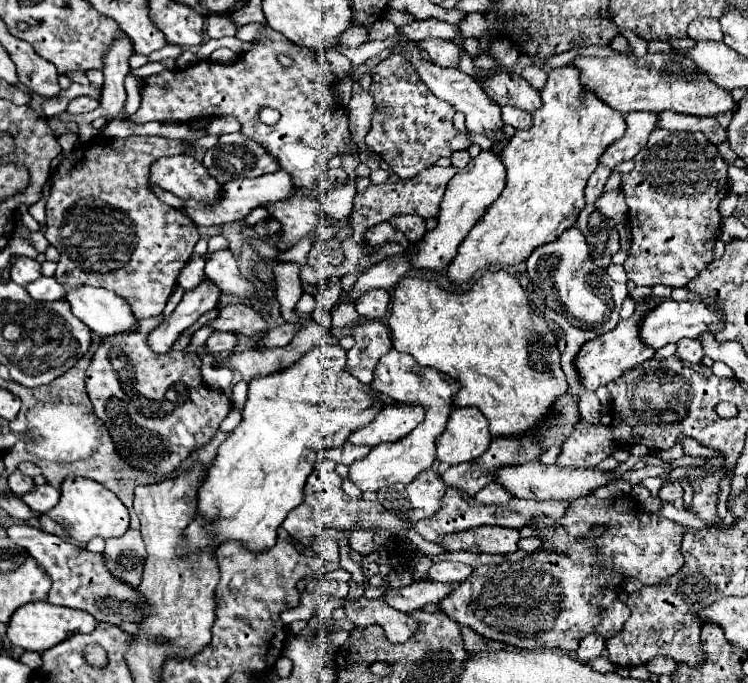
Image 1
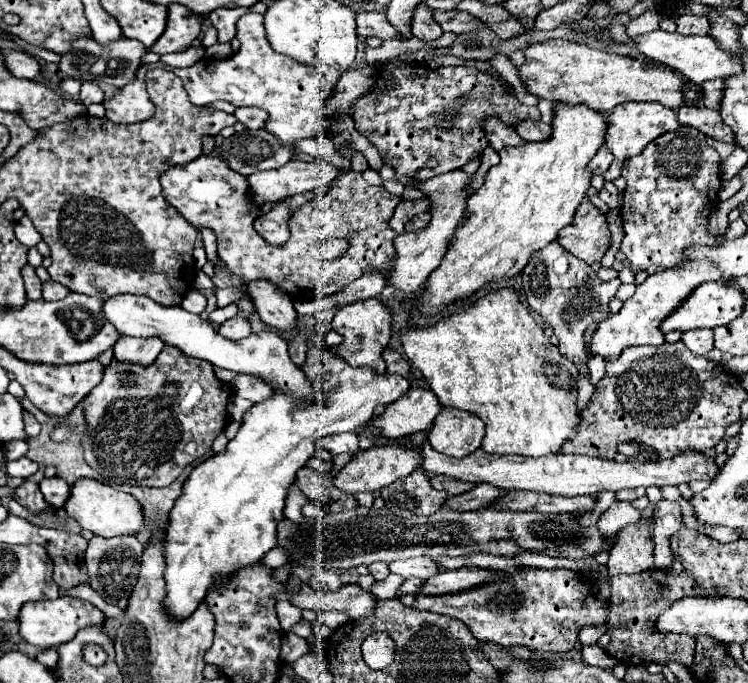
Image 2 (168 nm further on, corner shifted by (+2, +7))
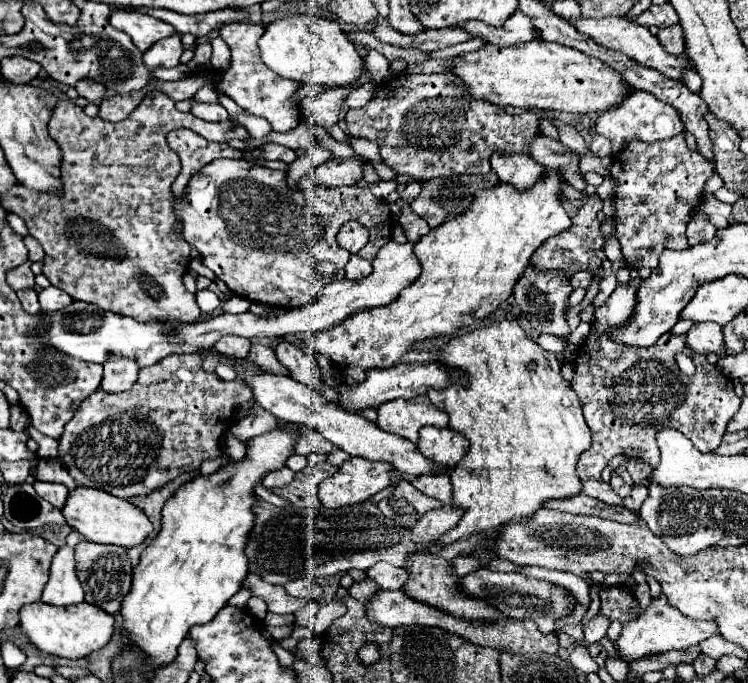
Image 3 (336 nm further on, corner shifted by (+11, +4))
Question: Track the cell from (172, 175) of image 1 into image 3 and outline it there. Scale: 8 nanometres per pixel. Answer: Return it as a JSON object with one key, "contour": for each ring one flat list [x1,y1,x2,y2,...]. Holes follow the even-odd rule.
{"contour":[[218,159,210,163,188,183,188,195,184,195,184,203,176,199,176,215,184,219,184,239,198,249,202,263,210,267,220,281,228,285,228,289,254,303,262,303,268,307,300,307,310,303,316,293,330,283,330,279,322,279,316,273,316,263,332,261,338,267,336,279,344,277,344,267,350,259,350,251,342,249,336,241,336,233,344,221,356,219,370,231,370,241,358,253,366,261,374,261,376,253,382,245,392,239,392,213,386,201,376,201,370,189,362,187,316,187,310,191,304,187,290,189,286,183,288,171,274,171,260,165,252,165,244,159]]}

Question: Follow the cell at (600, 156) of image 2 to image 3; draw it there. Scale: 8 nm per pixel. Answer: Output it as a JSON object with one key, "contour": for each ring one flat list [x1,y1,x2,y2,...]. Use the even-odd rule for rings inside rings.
{"contour":[[594,135,592,143,590,143,590,151,592,151,594,155,598,155,598,157,610,157,610,155,614,153,610,139,606,139,606,137,602,137,602,135]]}

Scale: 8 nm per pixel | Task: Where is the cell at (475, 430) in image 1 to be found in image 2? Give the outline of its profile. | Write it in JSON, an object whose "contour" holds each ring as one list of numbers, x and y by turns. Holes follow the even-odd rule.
{"contour":[[447,408,435,418,433,428,429,430,429,444,447,456,465,458,481,446,485,436,485,424,473,412]]}

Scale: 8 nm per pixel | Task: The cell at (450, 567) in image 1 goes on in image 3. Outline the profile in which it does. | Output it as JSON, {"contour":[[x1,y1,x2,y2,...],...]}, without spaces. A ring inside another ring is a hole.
{"contour":[[376,563,366,571,366,575,380,587,380,589,400,589,404,585,404,579,408,579,408,573,404,567,394,567,390,563]]}

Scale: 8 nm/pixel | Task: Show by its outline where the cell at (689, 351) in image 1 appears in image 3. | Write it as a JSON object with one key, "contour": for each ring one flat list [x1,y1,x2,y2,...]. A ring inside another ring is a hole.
{"contour":[[696,323,686,337,688,337,688,347,700,355,716,353,724,357,726,353,722,327,718,323]]}

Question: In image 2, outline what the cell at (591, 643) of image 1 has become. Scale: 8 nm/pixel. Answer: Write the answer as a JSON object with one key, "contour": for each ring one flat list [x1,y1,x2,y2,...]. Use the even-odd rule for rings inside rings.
{"contour":[[587,626,587,628,581,628,579,632,579,642,583,646,595,646,599,636,605,632,605,626]]}

